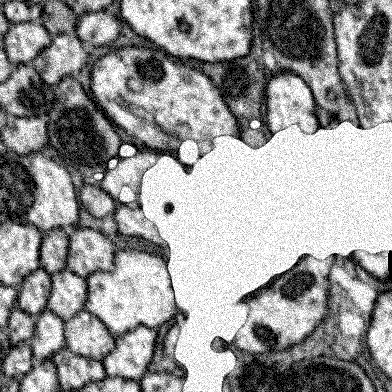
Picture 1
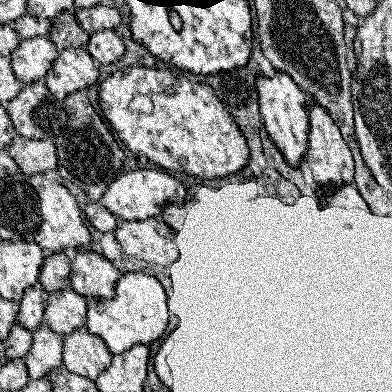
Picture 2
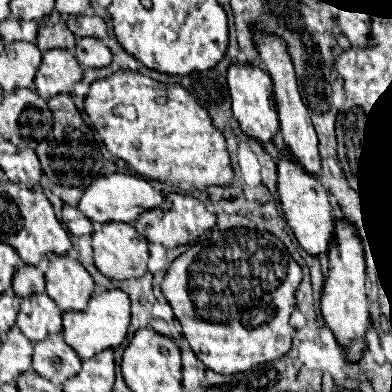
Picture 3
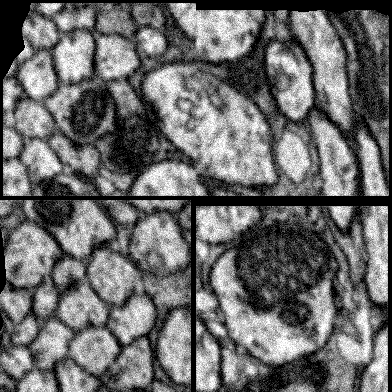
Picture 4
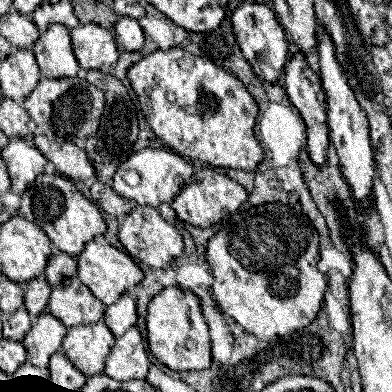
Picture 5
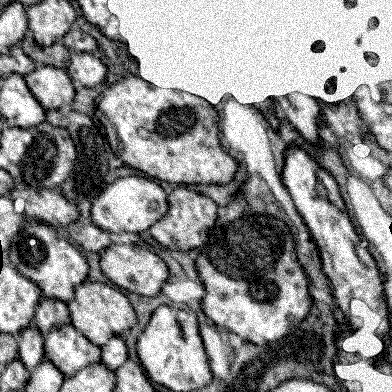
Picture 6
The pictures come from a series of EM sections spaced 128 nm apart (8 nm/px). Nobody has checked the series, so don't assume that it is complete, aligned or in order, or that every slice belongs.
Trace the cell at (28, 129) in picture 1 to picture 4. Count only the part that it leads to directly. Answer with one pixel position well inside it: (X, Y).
(84, 159)

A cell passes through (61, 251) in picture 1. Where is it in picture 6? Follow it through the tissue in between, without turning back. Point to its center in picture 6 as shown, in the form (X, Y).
(50, 313)

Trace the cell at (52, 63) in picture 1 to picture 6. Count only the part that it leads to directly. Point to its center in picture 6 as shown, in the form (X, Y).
(52, 86)

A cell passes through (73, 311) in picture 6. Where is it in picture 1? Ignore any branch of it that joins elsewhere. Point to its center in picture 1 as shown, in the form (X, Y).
(90, 251)

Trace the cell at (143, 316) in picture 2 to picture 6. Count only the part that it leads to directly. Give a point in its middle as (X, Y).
(116, 352)

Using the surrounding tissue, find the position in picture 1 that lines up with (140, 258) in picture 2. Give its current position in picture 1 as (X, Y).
(141, 242)

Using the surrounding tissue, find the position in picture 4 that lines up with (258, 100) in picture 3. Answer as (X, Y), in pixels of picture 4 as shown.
(305, 97)

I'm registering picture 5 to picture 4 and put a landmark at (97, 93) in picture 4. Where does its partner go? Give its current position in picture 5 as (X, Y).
(74, 84)

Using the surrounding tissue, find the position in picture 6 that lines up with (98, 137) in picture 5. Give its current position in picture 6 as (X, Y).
(66, 174)

